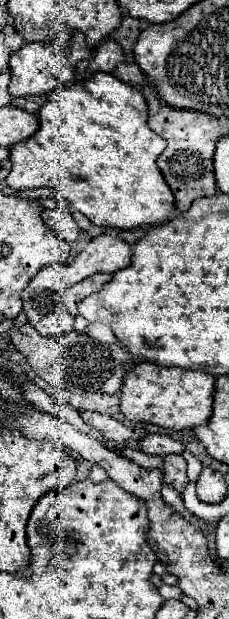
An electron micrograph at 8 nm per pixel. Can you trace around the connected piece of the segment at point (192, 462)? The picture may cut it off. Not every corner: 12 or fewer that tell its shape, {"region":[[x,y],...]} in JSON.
{"region":[[188,450],[183,452],[187,462],[187,477],[196,483],[203,468]]}

